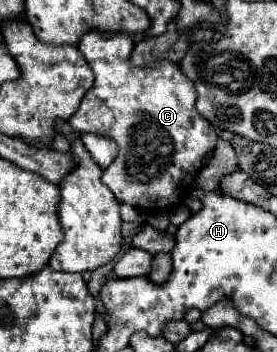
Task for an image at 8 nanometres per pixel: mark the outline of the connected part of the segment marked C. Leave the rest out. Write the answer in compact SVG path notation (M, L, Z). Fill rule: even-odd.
M89 32L81 38L79 50L95 72L95 84L81 100L81 106L73 114L69 124L77 132L101 134L117 142L119 154L111 162L111 166L103 170L103 184L109 186L117 202L129 204L139 210L159 208L159 198L165 198L167 202L177 202L177 190L183 190L183 184L197 176L197 172L203 168L201 160L211 154L217 144L217 134L213 126L195 110L197 92L193 82L185 78L179 66L173 66L171 62L159 62L151 68L133 66L129 60L131 36L127 34L101 36L99 32Z

